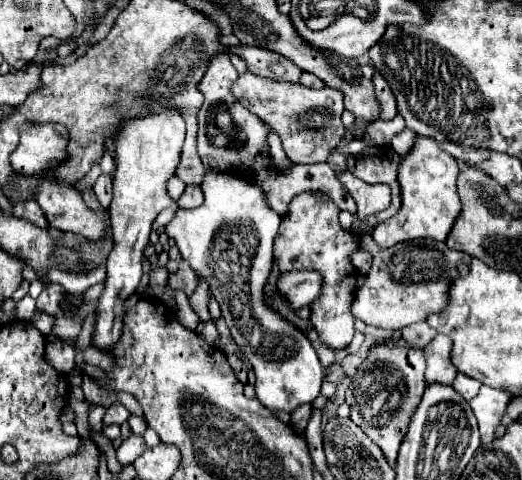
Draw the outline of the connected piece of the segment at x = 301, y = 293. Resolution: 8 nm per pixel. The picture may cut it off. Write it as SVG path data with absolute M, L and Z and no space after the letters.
M313 271L283 273L279 279L279 289L287 295L293 309L301 309L319 297L321 273L313 273Z

